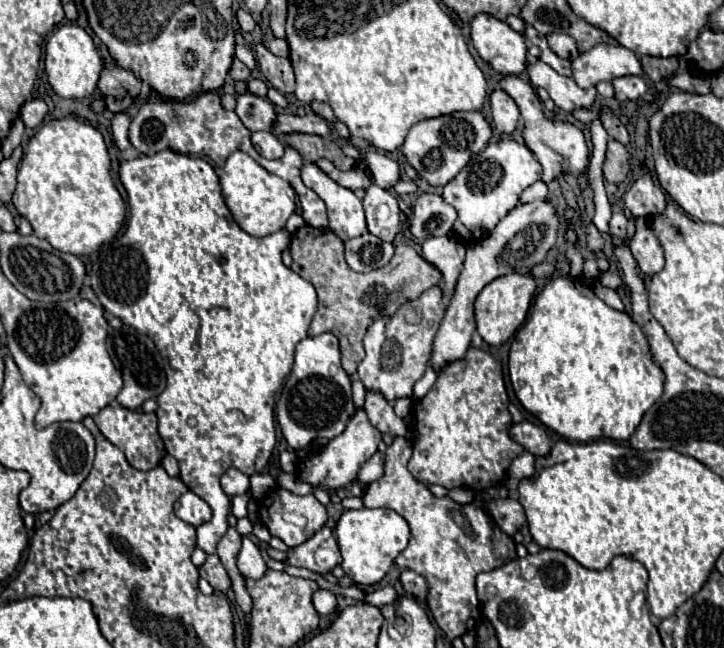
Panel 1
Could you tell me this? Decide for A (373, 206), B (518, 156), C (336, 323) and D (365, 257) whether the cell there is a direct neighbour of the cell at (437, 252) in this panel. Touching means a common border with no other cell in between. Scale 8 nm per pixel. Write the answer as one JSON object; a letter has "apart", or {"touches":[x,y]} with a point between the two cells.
{"A":"apart","B":{"touches":[457,241]},"C":{"touches":[433,265]},"D":"apart"}

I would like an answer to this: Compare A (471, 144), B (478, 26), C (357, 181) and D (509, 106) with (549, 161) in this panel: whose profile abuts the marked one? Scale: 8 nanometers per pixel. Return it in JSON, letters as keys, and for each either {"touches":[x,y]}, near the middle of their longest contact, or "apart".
{"A":"apart","B":{"touches":[512,73]},"C":"apart","D":{"touches":[512,99]}}

